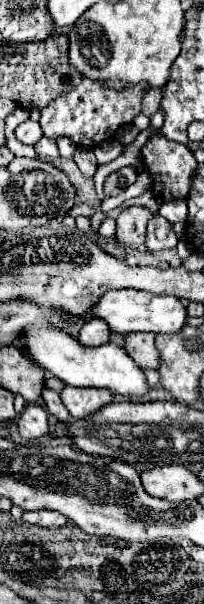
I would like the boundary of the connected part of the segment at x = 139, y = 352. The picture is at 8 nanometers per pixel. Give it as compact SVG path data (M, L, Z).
M127 334L127 344L125 344L127 354L141 366L149 370L159 370L159 350L155 346L155 334Z

